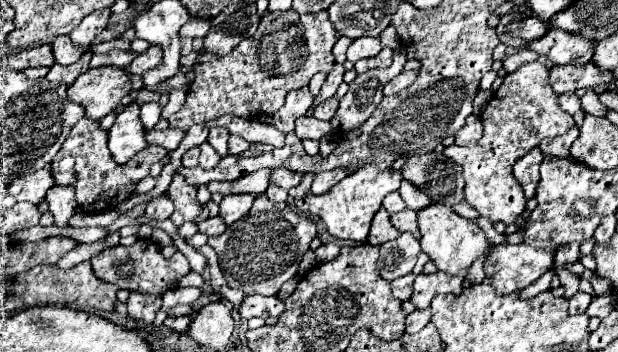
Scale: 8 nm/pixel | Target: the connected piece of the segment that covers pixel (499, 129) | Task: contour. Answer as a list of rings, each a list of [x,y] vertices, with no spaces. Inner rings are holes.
[[[540,62],[524,64],[524,68],[518,68],[516,72],[506,74],[502,86],[494,92],[494,96],[488,102],[486,110],[480,114],[480,120],[482,120],[482,126],[484,126],[484,134],[482,134],[480,142],[474,148],[460,148],[460,146],[452,144],[452,146],[444,148],[444,156],[452,158],[456,164],[462,166],[462,176],[464,176],[464,182],[466,182],[466,186],[464,186],[464,202],[468,202],[480,216],[488,218],[490,222],[514,224],[516,216],[526,206],[524,190],[520,188],[520,184],[512,176],[514,162],[520,156],[524,156],[528,150],[538,146],[544,138],[568,132],[574,126],[574,120],[572,120],[570,114],[560,110],[556,94],[552,90],[552,86],[548,84],[548,70]]]

